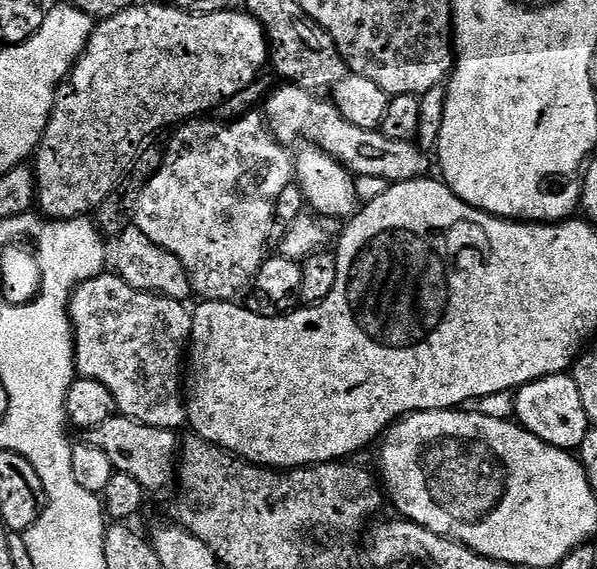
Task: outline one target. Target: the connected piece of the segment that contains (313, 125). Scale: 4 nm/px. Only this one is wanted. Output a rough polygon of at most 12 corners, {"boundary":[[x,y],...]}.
{"boundary":[[282,83],[264,120],[281,145],[301,141],[355,178],[416,181],[418,143],[356,127],[333,100]]}

